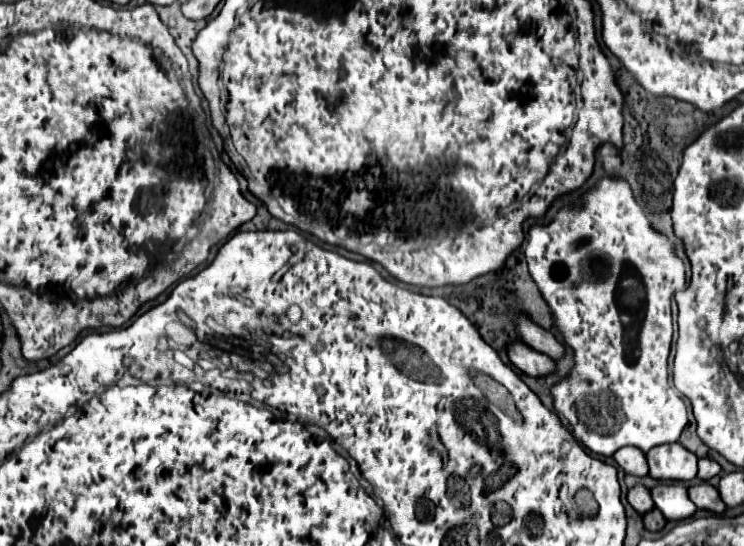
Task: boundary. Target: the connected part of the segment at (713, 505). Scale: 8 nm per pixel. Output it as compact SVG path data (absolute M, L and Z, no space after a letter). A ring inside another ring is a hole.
M701 482L697 486L691 486L689 488L689 498L695 502L697 508L701 510L711 510L711 512L717 512L721 514L727 506L725 502L721 500L717 488L713 488L709 482Z

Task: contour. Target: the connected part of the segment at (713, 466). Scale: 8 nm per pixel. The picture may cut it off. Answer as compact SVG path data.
M701 458L699 460L699 478L701 480L711 480L713 476L717 476L721 472L721 466L715 462L715 460L707 460L707 458Z

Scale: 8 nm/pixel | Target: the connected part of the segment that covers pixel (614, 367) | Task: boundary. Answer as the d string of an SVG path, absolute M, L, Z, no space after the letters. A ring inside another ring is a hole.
M603 178L597 182L597 186L585 194L585 204L583 208L563 208L557 214L557 220L553 220L549 226L533 226L529 230L529 240L527 240L527 248L525 248L525 256L527 256L527 264L529 264L529 272L533 276L533 280L537 282L543 298L547 300L553 320L557 324L557 328L561 330L565 342L575 350L575 368L571 372L571 376L559 384L555 384L551 388L553 394L553 404L557 414L563 414L569 424L573 426L573 436L591 452L599 454L599 456L613 456L619 448L623 446L637 446L639 450L647 452L653 446L659 444L669 444L669 442L677 442L679 436L688 423L688 412L686 402L683 395L675 388L672 375L669 372L668 358L671 351L671 343L673 338L673 322L671 322L671 298L677 290L683 290L687 286L685 266L683 262L675 256L673 252L673 244L669 242L667 236L661 236L659 232L655 232L645 216L645 212L641 210L641 206L633 200L631 188L627 186L625 180L611 180L611 178ZM593 256L605 256L605 260L617 260L623 264L605 264L605 272L601 272L601 268L597 268L597 276L587 276L585 270L585 262L593 260Z

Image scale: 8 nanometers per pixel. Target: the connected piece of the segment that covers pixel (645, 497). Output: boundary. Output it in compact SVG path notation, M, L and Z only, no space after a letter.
M637 484L637 486L633 486L633 488L629 490L627 500L629 500L629 504L631 504L639 514L645 514L645 512L649 512L649 510L655 506L653 500L651 500L649 490L647 490L645 486L641 486L641 484Z

